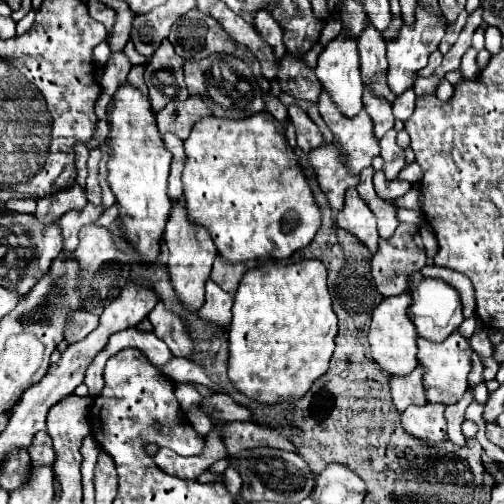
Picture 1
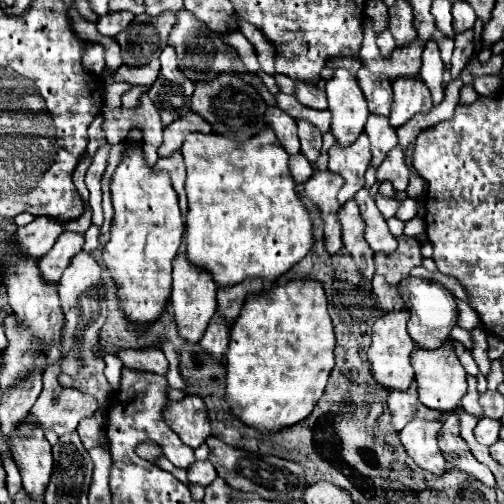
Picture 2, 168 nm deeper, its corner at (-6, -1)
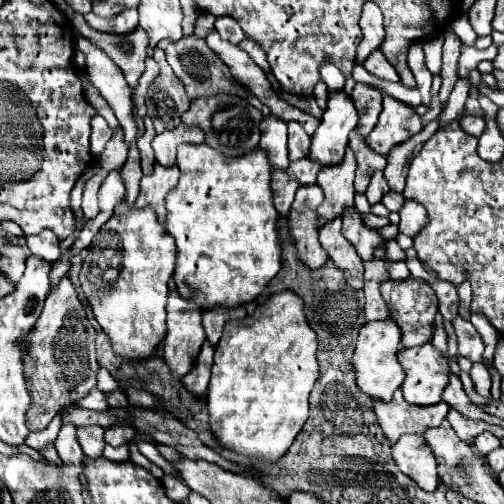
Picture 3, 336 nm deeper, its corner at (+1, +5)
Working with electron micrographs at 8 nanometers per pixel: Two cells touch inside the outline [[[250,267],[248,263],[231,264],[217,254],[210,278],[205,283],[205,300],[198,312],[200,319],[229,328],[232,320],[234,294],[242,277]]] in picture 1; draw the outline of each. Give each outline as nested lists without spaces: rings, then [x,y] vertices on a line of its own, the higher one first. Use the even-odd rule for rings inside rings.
[[[217,254],[212,264],[210,278],[222,286],[222,289],[235,294],[248,267],[250,265],[244,262],[231,264],[226,259],[223,259],[222,255]]]
[[[209,278],[205,283],[205,300],[198,312],[200,319],[229,328],[232,320],[234,294]]]

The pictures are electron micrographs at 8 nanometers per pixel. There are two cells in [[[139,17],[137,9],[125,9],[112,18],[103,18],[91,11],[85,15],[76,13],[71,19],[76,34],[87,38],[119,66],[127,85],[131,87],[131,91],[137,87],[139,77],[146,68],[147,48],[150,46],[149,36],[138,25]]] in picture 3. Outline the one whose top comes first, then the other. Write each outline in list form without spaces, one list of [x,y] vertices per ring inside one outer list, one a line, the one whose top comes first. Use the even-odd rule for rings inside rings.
[[[125,9],[120,14],[116,14],[116,17],[112,18],[97,16],[93,11],[85,14],[84,17],[87,24],[93,27],[93,29],[119,37],[136,29],[140,15],[138,15],[137,9]]]
[[[76,13],[72,16],[72,27],[76,34],[84,36],[92,44],[100,48],[115,62],[131,91],[137,87],[139,77],[146,68],[147,48],[149,48],[149,36],[141,26],[136,26],[131,32],[122,36],[100,32],[89,26],[84,14]]]

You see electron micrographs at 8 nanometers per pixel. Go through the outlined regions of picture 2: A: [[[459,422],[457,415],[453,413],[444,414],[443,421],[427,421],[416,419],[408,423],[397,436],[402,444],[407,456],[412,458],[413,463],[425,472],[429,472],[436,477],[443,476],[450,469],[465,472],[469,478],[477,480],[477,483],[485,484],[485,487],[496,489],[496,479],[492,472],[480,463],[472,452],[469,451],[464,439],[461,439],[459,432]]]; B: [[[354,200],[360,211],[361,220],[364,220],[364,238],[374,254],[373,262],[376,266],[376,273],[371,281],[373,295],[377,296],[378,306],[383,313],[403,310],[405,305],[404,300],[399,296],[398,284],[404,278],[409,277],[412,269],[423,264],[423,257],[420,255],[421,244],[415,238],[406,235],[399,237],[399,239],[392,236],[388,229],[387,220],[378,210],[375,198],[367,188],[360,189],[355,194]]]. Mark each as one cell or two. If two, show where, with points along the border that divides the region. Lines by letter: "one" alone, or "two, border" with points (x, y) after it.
A: two, border (442, 422), (437, 432), (436, 442), (448, 468)
B: two, border (397, 239), (393, 251), (387, 253), (376, 252), (374, 254)

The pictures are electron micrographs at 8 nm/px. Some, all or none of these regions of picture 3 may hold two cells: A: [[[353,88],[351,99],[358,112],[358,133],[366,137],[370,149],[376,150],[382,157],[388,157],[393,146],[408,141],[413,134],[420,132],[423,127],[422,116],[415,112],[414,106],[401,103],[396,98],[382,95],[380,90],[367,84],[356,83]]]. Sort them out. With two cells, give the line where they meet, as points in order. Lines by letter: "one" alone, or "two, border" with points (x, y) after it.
A: two, border (383, 95), (376, 123), (366, 137)

